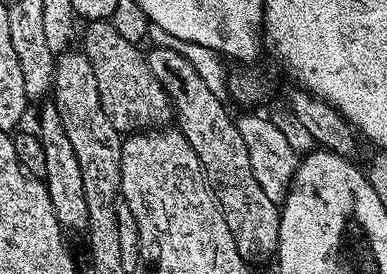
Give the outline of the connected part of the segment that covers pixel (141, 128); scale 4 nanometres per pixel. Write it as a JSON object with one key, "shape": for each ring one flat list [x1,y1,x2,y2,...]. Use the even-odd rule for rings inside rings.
{"shape":[[110,19,92,20,84,28,87,29,81,32,81,52,92,67,100,106,108,122,120,134,143,134,148,130,166,129,173,120,171,99,156,69,151,69,146,58,139,53,140,45,121,37]]}

